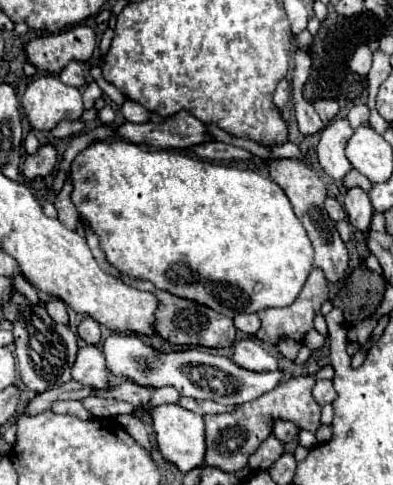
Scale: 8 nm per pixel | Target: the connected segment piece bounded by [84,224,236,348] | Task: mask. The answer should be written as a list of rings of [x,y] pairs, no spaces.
[[[84,224],[84,230],[86,230],[86,240],[88,240],[88,246],[96,258],[96,262],[100,264],[100,268],[116,278],[120,278],[122,282],[134,286],[134,288],[142,288],[142,290],[150,290],[154,292],[156,300],[158,300],[158,308],[156,308],[156,322],[154,322],[154,328],[156,332],[166,338],[168,342],[172,344],[188,344],[188,346],[208,346],[208,348],[228,348],[232,346],[236,334],[234,334],[234,324],[232,324],[232,318],[224,316],[224,314],[218,314],[214,312],[212,308],[208,306],[202,306],[202,304],[196,304],[192,300],[186,300],[186,298],[180,298],[180,296],[174,296],[166,290],[160,290],[160,288],[154,288],[152,282],[148,280],[140,280],[140,278],[132,278],[132,276],[126,276],[122,272],[118,272],[108,260],[106,260],[106,254],[104,250],[100,248],[100,240],[98,240],[98,234],[92,232],[92,228],[88,224]]]

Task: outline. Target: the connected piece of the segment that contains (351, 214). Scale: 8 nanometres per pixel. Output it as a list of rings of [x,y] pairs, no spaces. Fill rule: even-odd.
[[[350,188],[344,196],[344,210],[348,214],[348,220],[354,228],[360,232],[368,232],[370,220],[372,220],[372,204],[368,194],[362,188]]]

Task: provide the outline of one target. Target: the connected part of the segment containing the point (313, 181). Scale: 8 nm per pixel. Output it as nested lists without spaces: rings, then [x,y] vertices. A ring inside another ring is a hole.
[[[282,158],[282,160],[270,162],[270,178],[286,192],[286,196],[290,198],[290,204],[294,208],[294,214],[300,218],[300,222],[304,224],[304,228],[310,236],[310,242],[314,246],[314,268],[320,268],[328,282],[336,282],[336,280],[344,278],[344,274],[348,270],[348,250],[336,230],[336,224],[324,210],[326,188],[324,188],[324,182],[320,180],[320,176],[300,160]]]

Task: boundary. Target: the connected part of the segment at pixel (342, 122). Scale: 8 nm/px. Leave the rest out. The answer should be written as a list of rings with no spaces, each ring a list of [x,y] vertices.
[[[346,118],[332,120],[320,134],[320,166],[322,170],[332,176],[334,180],[342,180],[350,170],[352,164],[348,162],[344,148],[350,140],[354,130],[350,128],[350,122]]]

